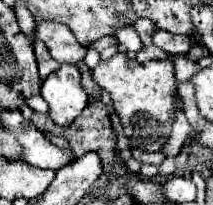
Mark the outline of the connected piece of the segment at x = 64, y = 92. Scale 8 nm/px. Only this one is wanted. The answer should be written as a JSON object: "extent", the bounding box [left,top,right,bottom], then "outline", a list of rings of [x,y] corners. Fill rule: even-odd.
{"extent":[41,64,87,126],"outline":[[[61,64],[61,68],[43,82],[41,96],[49,104],[49,118],[57,126],[69,126],[87,106],[79,66]]]}

